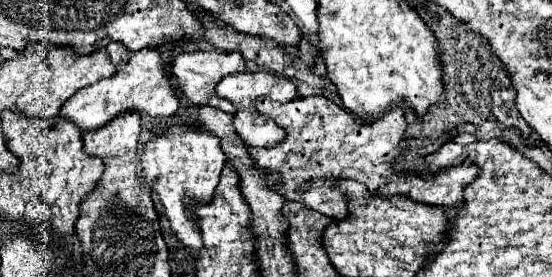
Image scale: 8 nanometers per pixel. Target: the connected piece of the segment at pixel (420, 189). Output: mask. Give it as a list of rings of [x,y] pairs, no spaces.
[[[326,96],[298,98],[288,104],[262,98],[256,102],[256,108],[282,126],[288,136],[274,148],[250,148],[254,162],[260,170],[268,170],[274,180],[274,188],[278,188],[286,200],[304,202],[308,208],[314,208],[334,220],[342,220],[350,214],[346,194],[332,188],[332,182],[340,178],[364,182],[370,192],[380,196],[406,194],[412,196],[412,200],[430,206],[462,206],[464,188],[472,184],[480,172],[472,160],[464,160],[458,168],[444,168],[436,172],[402,170],[402,174],[398,174],[394,160],[408,150],[404,136],[408,124],[402,108],[386,112],[372,124],[358,122]]]

